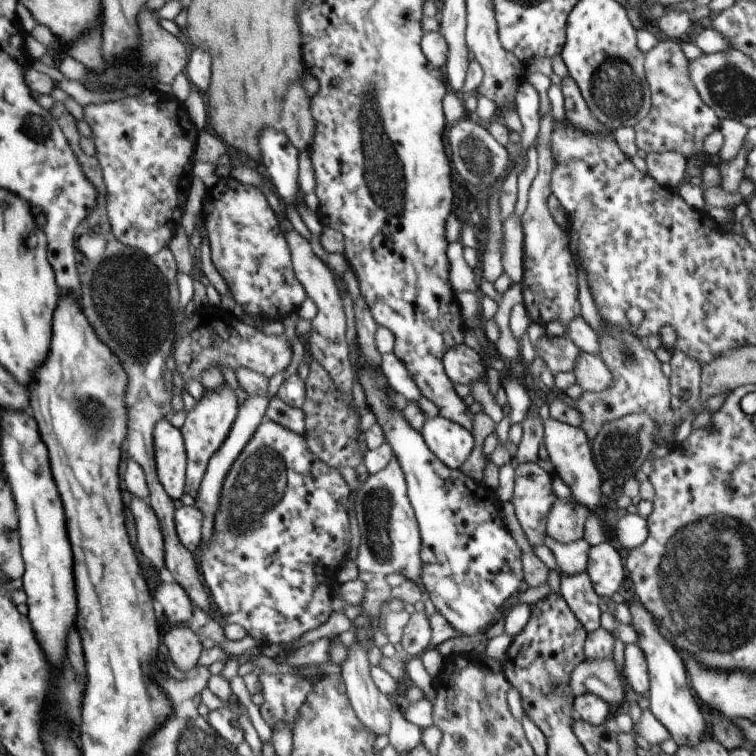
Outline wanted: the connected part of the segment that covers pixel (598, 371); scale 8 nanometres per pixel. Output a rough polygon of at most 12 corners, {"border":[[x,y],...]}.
{"border":[[599,354],[578,355],[573,373],[584,391],[613,378]]}

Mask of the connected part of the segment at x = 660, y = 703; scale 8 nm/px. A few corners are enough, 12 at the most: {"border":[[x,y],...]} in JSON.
{"border":[[626,604],[647,658],[650,711],[678,747],[706,739],[685,662],[641,605]]}

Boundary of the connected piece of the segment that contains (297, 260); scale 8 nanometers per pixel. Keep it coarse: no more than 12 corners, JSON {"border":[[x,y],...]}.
{"border":[[291,226],[296,278],[317,306],[311,355],[341,391],[354,386],[333,271]]}

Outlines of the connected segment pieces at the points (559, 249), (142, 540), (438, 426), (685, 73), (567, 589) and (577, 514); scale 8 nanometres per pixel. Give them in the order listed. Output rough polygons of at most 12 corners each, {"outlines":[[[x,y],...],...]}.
{"outlines":[[[552,113],[523,228],[523,295],[533,322],[580,315],[567,230],[548,209]],[[133,496],[138,548],[159,572],[166,540],[157,513]],[[440,416],[420,431],[428,448],[457,470],[474,448],[472,432]],[[681,41],[645,54],[651,109],[633,129],[644,152],[704,156],[719,126]],[[586,571],[562,573],[558,589],[588,633],[602,598]],[[558,499],[547,516],[547,536],[564,544],[585,535],[590,510]]]}

